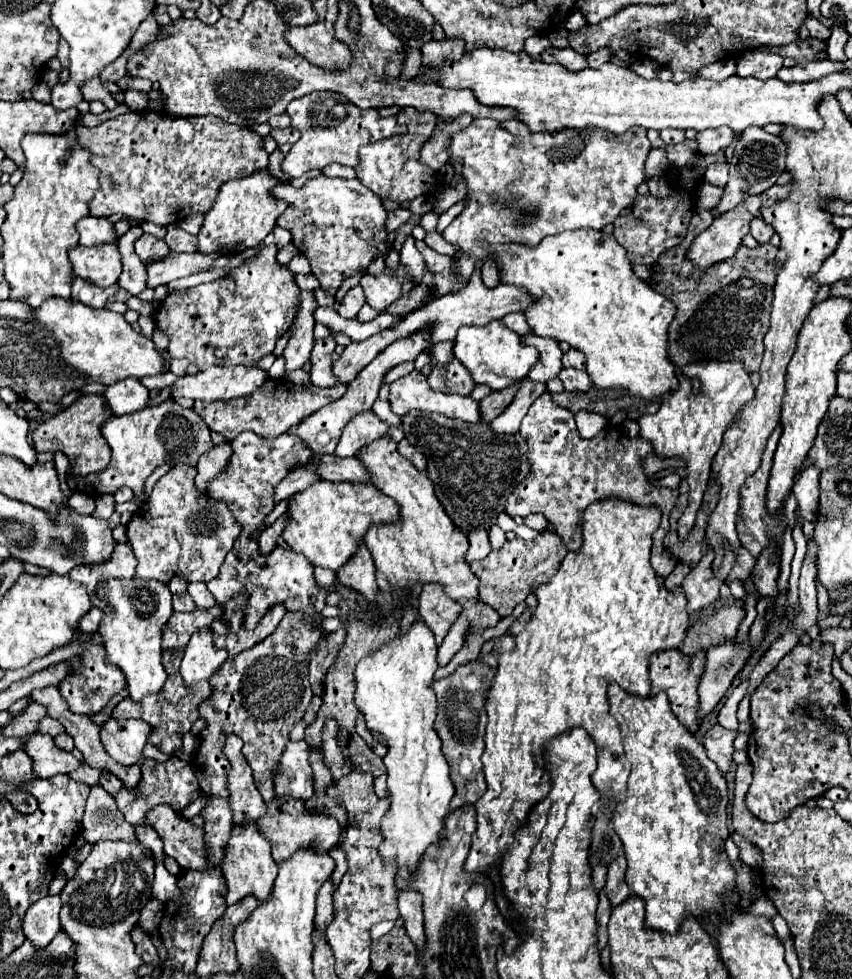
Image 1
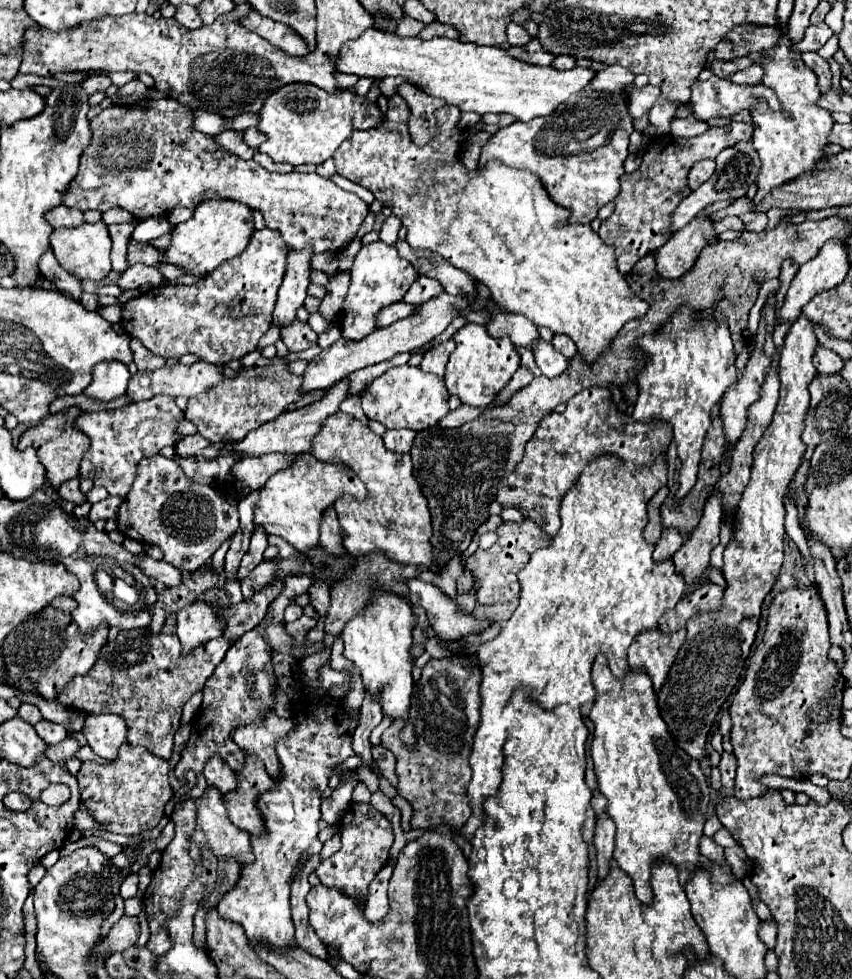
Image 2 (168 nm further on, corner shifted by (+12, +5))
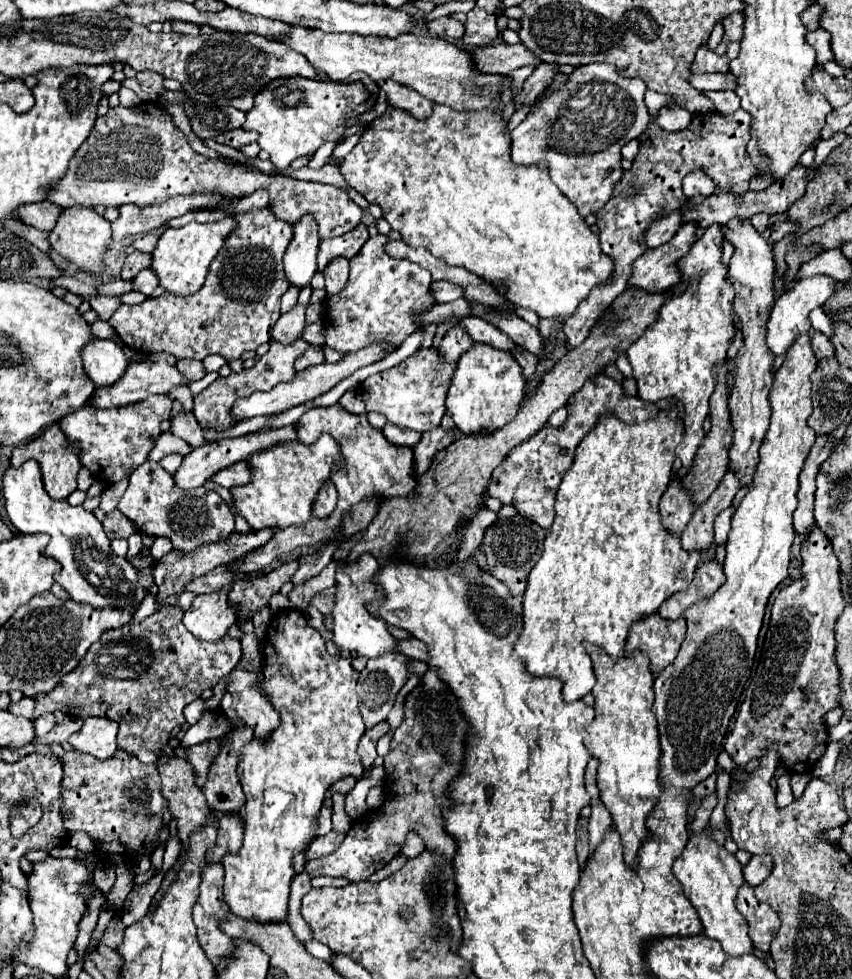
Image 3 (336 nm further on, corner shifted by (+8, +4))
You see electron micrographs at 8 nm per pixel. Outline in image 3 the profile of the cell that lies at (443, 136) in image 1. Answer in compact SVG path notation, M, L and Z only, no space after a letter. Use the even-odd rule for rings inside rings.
M392 80L378 82L378 86L386 92L386 100L390 106L406 110L416 118L426 118L432 114L432 102L428 102L426 98L420 98L416 90L408 90L408 86L400 86L398 82L392 82Z

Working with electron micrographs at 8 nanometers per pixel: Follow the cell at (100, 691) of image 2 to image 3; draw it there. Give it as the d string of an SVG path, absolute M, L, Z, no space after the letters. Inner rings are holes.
M164 604L138 624L106 630L100 640L90 646L76 670L68 672L48 694L36 694L34 720L54 710L76 718L102 716L114 720L120 728L118 748L144 764L156 762L158 752L168 744L170 732L186 722L182 714L184 706L226 678L240 658L240 640L230 636L216 642L198 640L184 628L180 608ZM116 674L120 674L120 678L128 678L128 674L140 676L121 680L116 679Z

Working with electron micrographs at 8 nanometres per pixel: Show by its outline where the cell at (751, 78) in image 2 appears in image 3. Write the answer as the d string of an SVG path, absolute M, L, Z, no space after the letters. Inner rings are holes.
M730 72L692 74L690 82L692 82L692 86L698 92L708 92L708 90L734 90L736 88L736 80L732 78Z

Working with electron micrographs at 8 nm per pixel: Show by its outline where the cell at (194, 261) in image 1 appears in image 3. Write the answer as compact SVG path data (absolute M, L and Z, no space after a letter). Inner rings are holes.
M114 280L114 282L106 282L96 286L96 292L100 296L120 296L132 290L132 282L124 282L124 280Z

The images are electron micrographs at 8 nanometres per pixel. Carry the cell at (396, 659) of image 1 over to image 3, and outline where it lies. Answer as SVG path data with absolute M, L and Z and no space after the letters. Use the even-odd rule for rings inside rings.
M362 554L354 562L338 562L336 568L336 594L334 594L334 610L332 610L332 620L334 620L334 644L342 652L356 652L358 656L366 658L376 658L384 652L390 652L396 646L396 640L390 636L386 630L386 622L376 618L372 612L368 612L366 602L372 602L380 598L380 590L372 586L372 576L380 568L378 560L372 554Z

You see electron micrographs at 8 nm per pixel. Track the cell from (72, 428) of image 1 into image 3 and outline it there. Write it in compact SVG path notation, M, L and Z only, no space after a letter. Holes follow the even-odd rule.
M52 424L50 428L46 428L40 436L36 436L34 440L16 446L10 458L10 466L18 468L20 464L24 464L26 460L36 460L40 464L40 472L42 472L42 482L44 482L44 490L48 496L52 496L54 500L66 500L74 490L76 490L76 476L80 470L80 456L78 456L78 448L70 446L66 442L64 432L60 430L58 424Z

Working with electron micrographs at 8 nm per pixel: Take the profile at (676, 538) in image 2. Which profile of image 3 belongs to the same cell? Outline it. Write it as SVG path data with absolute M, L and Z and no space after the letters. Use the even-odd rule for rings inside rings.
M672 474L672 482L660 500L660 516L662 524L672 530L674 534L682 534L684 526L692 518L694 504L690 500L688 490L684 490L678 474Z

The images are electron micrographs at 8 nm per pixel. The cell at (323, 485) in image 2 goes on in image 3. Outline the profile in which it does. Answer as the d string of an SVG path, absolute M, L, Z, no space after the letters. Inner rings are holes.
M322 434L314 444L302 442L280 442L270 450L260 450L248 458L252 482L234 486L230 490L234 506L242 518L254 528L286 528L302 526L312 518L312 504L320 486L330 478L332 464L340 458L340 446L330 434Z

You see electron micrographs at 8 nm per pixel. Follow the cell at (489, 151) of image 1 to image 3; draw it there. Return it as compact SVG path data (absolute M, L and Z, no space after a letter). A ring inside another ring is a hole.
M586 64L574 68L566 74L566 82L558 84L552 94L540 100L536 98L534 108L526 120L512 130L512 160L516 164L536 164L540 160L546 160L552 182L578 208L578 212L582 216L596 214L610 200L614 184L622 178L620 148L626 142L638 138L650 122L650 114L644 104L644 92L646 84L642 80L618 76L616 66Z

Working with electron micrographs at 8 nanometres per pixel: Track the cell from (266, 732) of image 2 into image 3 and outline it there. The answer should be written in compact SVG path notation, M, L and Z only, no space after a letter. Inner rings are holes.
M232 670L230 678L232 680L228 682L220 702L222 712L234 722L234 726L238 724L252 726L254 736L262 740L280 724L278 712L266 700L254 672Z

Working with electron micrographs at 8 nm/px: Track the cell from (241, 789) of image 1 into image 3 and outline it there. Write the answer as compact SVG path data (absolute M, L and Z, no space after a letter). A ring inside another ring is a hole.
M204 740L200 744L194 744L194 746L186 748L186 760L194 768L198 786L202 786L206 782L208 768L212 764L212 758L218 754L218 750L220 750L220 742L216 742L216 740Z

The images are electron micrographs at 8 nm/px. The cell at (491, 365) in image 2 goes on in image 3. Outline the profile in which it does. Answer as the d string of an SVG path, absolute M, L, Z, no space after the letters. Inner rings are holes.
M474 342L474 346L458 360L458 368L452 376L452 384L446 396L446 414L452 416L456 428L464 436L492 434L518 414L520 402L526 396L524 388L526 378L512 354L496 350L488 344Z

